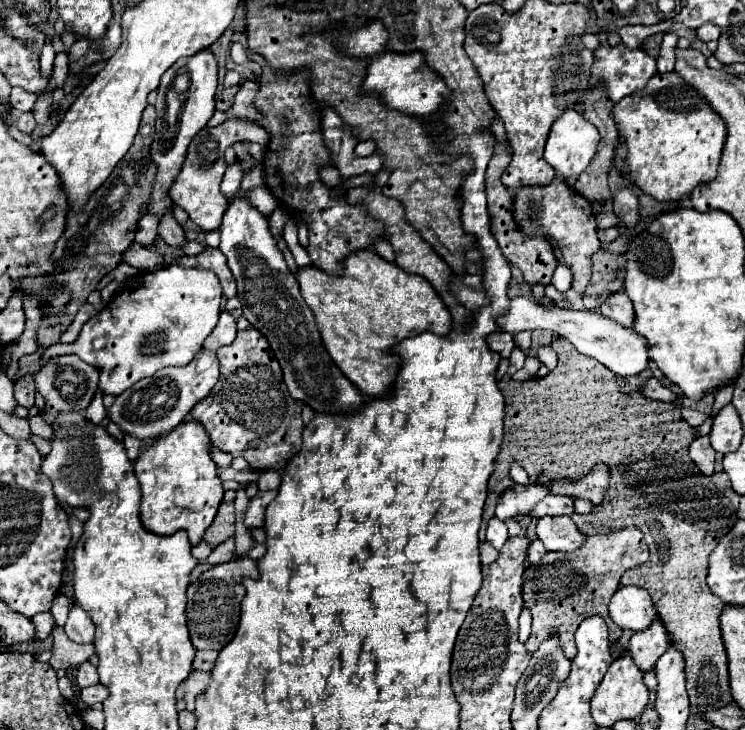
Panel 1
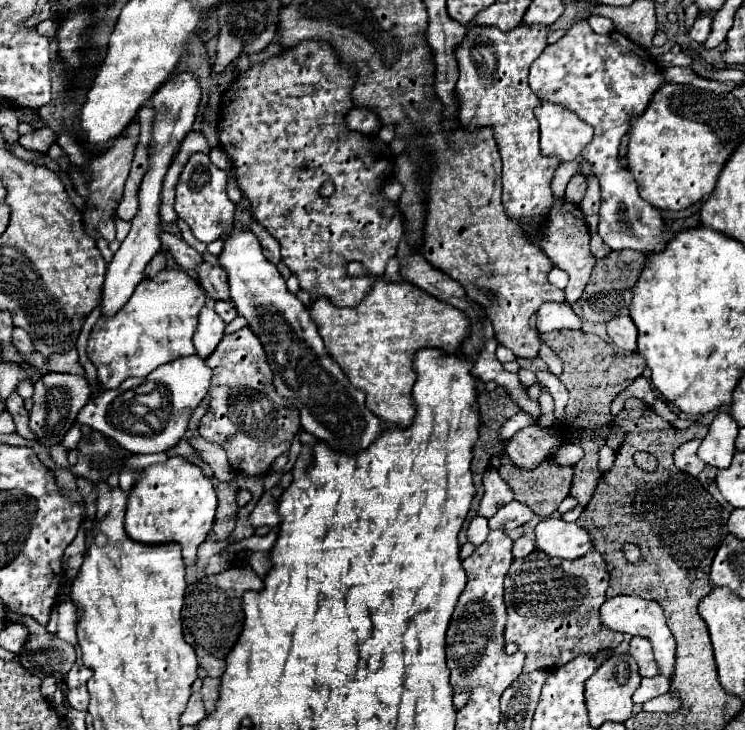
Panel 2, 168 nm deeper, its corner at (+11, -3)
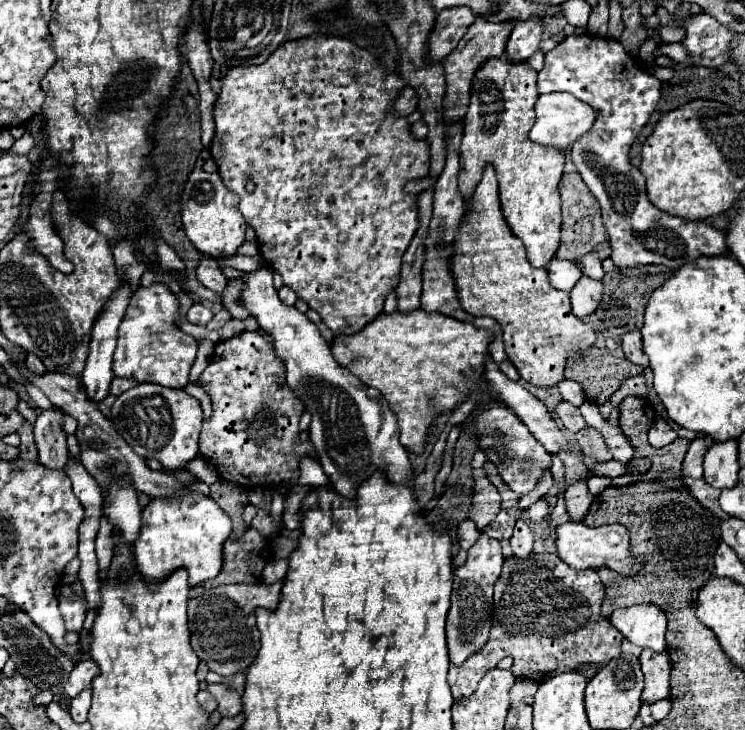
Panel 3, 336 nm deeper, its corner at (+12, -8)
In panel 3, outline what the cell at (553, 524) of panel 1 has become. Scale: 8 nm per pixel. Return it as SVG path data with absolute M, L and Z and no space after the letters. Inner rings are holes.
M566 522L554 530L554 544L558 550L558 558L572 568L582 568L582 570L594 568L594 570L598 570L600 566L608 566L608 568L620 572L622 576L632 576L640 570L640 564L636 564L630 556L628 530L620 524L590 528L582 522Z

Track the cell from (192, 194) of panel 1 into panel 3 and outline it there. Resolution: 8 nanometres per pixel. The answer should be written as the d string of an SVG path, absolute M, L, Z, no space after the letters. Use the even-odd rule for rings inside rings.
M194 168L182 192L182 222L188 240L206 256L232 256L244 242L246 222L236 206L236 196L220 182L220 174Z

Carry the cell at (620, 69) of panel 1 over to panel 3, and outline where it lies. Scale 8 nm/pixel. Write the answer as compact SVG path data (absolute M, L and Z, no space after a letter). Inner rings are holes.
M570 34L566 36L554 50L546 52L544 56L544 68L538 72L538 86L546 86L544 92L568 92L574 94L578 100L590 104L596 110L596 122L588 134L576 140L572 146L572 160L590 188L590 192L596 196L600 208L602 208L602 222L606 226L606 234L612 248L612 260L616 266L638 266L638 264L662 264L670 270L676 270L678 266L698 258L698 256L714 256L714 254L726 254L726 242L724 232L704 224L704 222L692 222L682 220L678 216L670 216L668 212L658 210L652 206L646 198L644 188L644 176L638 168L632 168L628 152L632 142L636 140L642 126L648 122L650 114L656 110L662 82L652 76L648 70L644 70L634 56L630 56L624 46L618 40L612 38L600 38L592 34Z

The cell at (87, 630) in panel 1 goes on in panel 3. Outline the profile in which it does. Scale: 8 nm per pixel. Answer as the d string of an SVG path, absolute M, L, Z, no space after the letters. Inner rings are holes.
M64 600L60 602L60 612L64 618L64 626L68 632L80 632L84 618L86 618L86 606L80 600Z

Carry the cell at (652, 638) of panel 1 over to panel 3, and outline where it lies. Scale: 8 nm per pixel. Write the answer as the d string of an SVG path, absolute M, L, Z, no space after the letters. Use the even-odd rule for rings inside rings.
M644 648L640 654L640 664L644 672L644 692L642 702L656 702L670 696L670 658L666 652L658 654Z

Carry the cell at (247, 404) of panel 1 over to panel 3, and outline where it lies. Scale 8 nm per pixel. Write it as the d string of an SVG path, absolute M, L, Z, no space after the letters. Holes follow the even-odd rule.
M242 332L230 340L218 342L214 356L200 376L200 384L212 398L212 418L200 434L200 454L218 470L220 478L246 488L270 488L276 484L298 482L298 460L308 454L316 456L312 444L298 442L298 422L304 412L302 402L290 392L284 382L284 364L274 356L272 340L264 332Z

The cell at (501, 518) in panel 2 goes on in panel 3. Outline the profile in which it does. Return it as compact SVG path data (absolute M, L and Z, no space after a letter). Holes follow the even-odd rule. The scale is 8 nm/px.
M500 510L498 516L484 528L484 532L496 540L510 540L514 526L516 526L516 518L510 516L506 510Z

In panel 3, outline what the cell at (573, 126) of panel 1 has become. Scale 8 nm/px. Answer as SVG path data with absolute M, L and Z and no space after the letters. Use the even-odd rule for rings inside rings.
M552 92L552 94L540 94L536 102L536 124L530 130L530 140L536 140L542 146L558 148L558 150L570 150L576 138L584 136L596 118L596 112L592 106L580 102L572 94L566 92Z

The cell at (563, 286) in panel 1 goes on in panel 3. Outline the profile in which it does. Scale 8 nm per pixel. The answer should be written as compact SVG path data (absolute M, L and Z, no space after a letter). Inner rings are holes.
M554 258L550 262L550 266L548 266L548 274L550 274L550 284L554 288L564 290L564 292L570 292L582 272L580 272L580 268L574 262Z

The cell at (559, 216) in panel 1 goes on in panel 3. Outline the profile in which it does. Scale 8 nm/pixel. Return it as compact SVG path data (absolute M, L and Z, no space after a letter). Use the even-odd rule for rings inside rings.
M582 274L576 286L570 290L570 302L572 302L572 312L578 318L584 318L592 314L602 300L602 282L592 280L590 276Z

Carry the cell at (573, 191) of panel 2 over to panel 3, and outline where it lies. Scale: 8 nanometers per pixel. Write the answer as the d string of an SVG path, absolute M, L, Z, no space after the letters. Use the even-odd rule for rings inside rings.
M578 172L562 176L562 180L560 180L560 196L562 196L562 240L560 240L556 258L560 258L560 260L576 260L578 256L582 256L582 254L586 254L590 250L596 250L600 258L610 256L610 246L606 242L598 200L584 186L584 180L580 178Z

